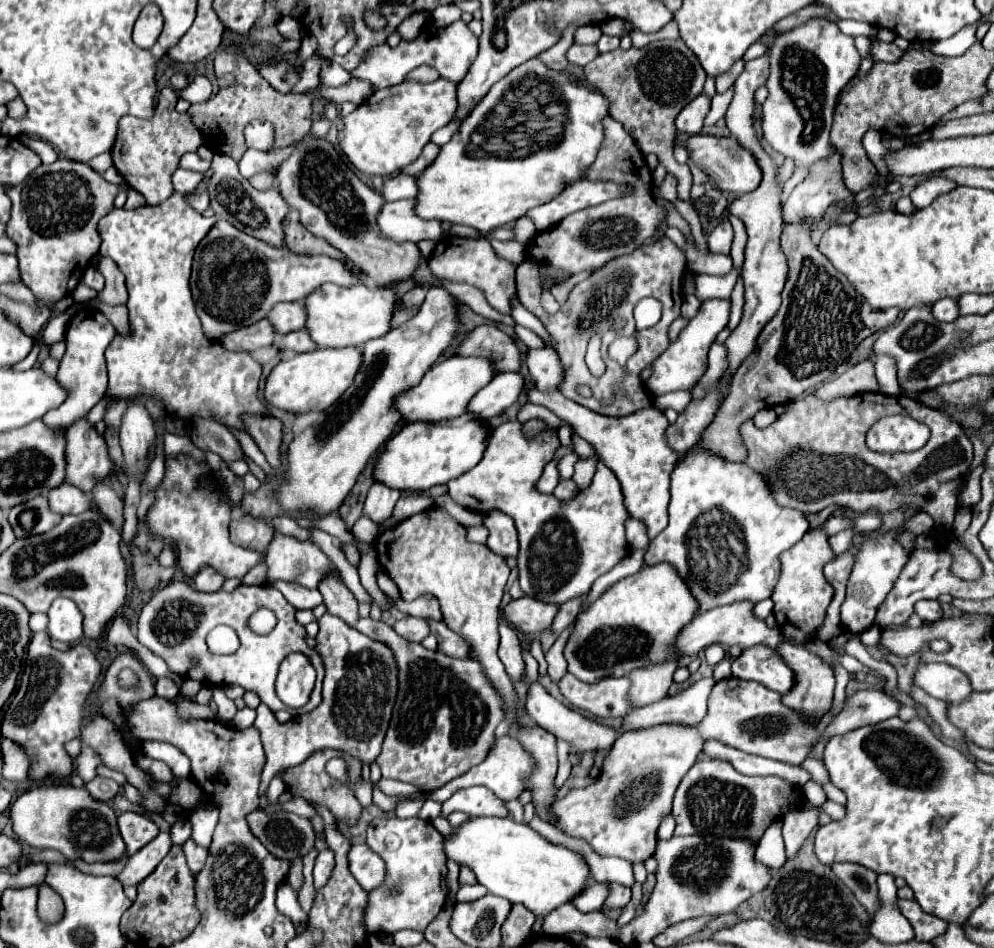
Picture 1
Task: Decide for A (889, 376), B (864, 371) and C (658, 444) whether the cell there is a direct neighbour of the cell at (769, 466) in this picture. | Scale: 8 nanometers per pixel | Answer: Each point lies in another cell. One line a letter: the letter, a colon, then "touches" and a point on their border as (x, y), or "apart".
A: touches (889, 394)
B: touches (843, 394)
C: apart

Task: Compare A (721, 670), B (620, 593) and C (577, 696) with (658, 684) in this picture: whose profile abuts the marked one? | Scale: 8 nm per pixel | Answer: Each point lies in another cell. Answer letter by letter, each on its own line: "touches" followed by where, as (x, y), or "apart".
A: apart
B: touches (650, 665)
C: touches (628, 692)

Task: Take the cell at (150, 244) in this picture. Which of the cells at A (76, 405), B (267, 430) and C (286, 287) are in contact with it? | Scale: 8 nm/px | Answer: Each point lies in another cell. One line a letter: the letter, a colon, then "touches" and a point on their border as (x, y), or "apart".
A: touches (106, 365)
B: touches (251, 415)
C: touches (191, 290)

